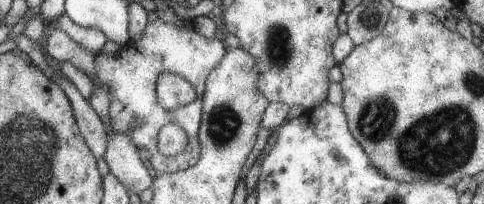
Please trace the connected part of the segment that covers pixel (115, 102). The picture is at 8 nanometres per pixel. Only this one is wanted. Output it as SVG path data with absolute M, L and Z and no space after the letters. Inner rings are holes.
M156 19L145 25L139 40L124 44L114 54L97 53L94 58L95 74L88 78L92 81L93 88L100 84L109 87L108 120L112 130L127 133L138 149L149 150L149 162L157 173L172 173L193 166L199 158L197 131L201 120L204 84L211 69L219 64L224 52L223 44L216 37L201 36L195 32L192 25L174 27ZM163 71L178 74L187 80L195 91L195 98L187 104L164 109L157 102L155 90L157 77ZM133 119L136 120L136 126L130 128L129 124ZM167 123L177 124L188 136L183 152L170 157L161 155L156 147L157 133Z

